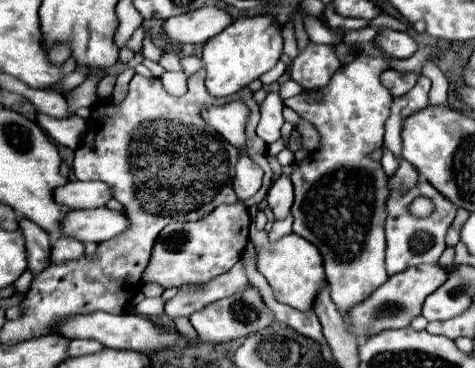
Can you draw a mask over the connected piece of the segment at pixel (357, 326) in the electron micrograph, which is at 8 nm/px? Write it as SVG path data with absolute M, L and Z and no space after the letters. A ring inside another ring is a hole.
M423 264L423 266L413 266L405 272L393 274L369 300L357 304L351 308L349 318L351 318L351 330L357 336L373 336L373 332L381 332L385 328L405 328L409 322L421 314L421 306L429 294L433 294L445 280L449 278L451 268L445 268L441 264Z

